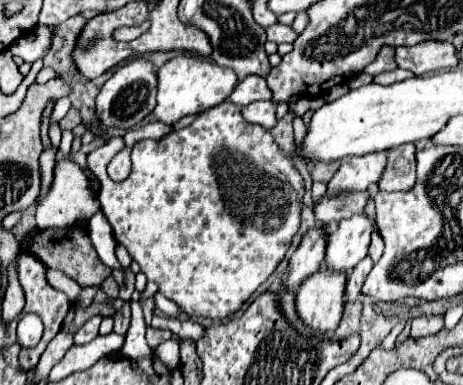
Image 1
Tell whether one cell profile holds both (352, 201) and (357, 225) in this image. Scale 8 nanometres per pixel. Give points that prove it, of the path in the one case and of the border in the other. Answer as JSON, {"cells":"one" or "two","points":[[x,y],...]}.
{"cells":"two","points":[[332,228],[335,228],[336,224],[340,223],[342,220],[352,218],[352,216],[358,214],[365,213]]}

